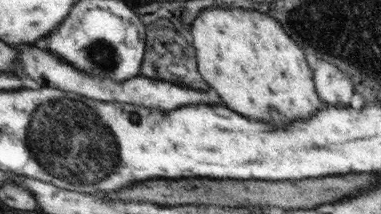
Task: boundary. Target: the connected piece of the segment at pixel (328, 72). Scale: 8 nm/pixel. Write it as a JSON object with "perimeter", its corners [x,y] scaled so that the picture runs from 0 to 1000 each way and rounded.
{"perimeter":[[[835,276],[824,304],[824,350],[829,350],[829,425],[840,425],[840,463],[850,463],[850,481],[913,491],[929,407],[908,341]]]}

